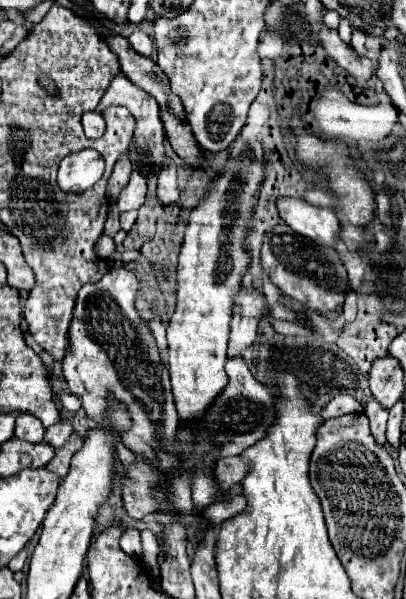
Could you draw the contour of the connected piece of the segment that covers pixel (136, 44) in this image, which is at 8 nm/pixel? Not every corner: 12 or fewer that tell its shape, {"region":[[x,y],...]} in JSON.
{"region":[[134,30],[128,38],[138,54],[150,56],[154,50],[150,36]]}

